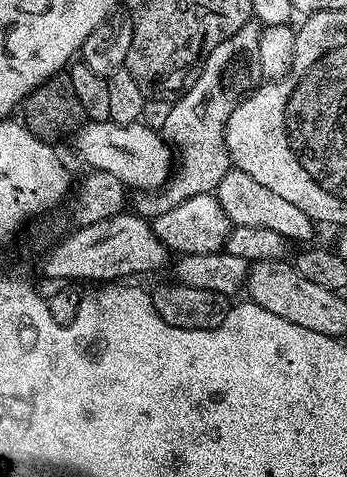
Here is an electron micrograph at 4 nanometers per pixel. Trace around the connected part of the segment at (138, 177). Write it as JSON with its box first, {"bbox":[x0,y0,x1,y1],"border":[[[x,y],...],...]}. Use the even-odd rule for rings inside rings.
{"bbox":[74,120,173,191],"border":[[[88,120],[74,134],[75,149],[79,157],[88,165],[87,169],[97,172],[109,172],[115,175],[124,187],[135,188],[135,191],[158,191],[170,182],[173,176],[173,150],[158,132],[155,133],[144,123],[121,125],[113,120],[92,121]]]}

